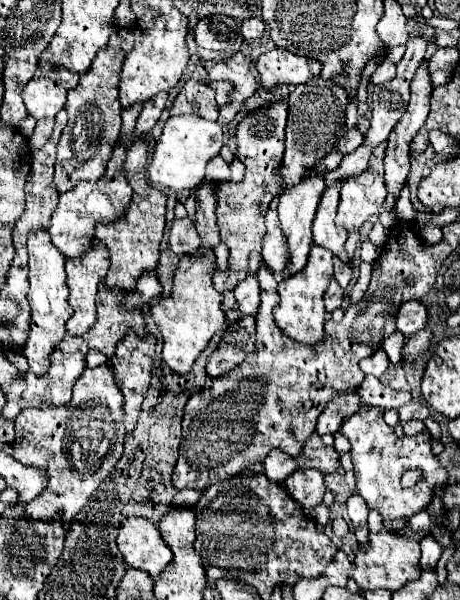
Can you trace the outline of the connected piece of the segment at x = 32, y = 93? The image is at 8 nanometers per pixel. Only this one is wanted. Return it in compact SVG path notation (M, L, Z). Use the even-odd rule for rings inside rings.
M55 69L53 73L37 71L23 87L23 101L29 115L35 119L55 117L67 101L67 91L77 87L79 77L79 73L71 73L67 69Z

